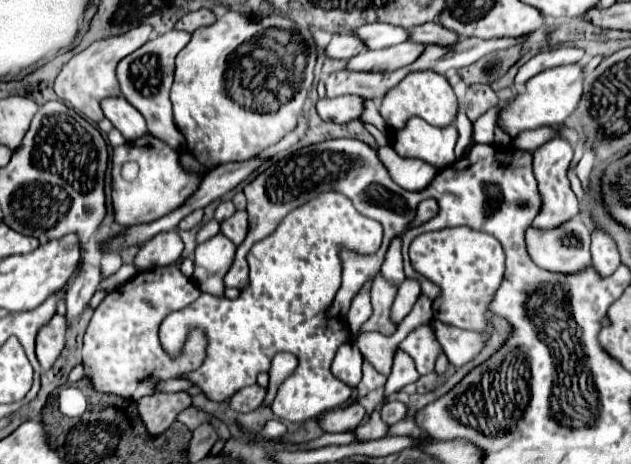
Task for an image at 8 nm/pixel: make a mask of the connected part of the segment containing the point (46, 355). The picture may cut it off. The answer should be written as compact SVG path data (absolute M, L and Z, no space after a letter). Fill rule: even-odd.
M54 314L50 322L40 328L35 341L35 353L44 370L48 370L58 358L58 352L62 352L64 334L66 334L66 318L60 314Z

